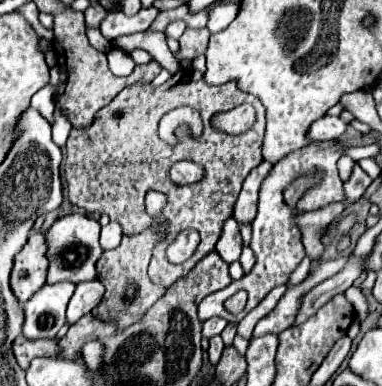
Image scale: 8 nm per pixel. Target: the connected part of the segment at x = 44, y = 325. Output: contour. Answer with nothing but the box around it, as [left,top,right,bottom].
[23,283,75,339]

